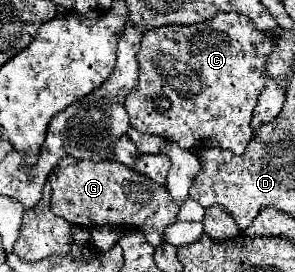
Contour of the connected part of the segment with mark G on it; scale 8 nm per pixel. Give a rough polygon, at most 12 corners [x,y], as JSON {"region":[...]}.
{"region":[[65,156],[51,210],[69,224],[161,234],[179,206],[123,166]]}

